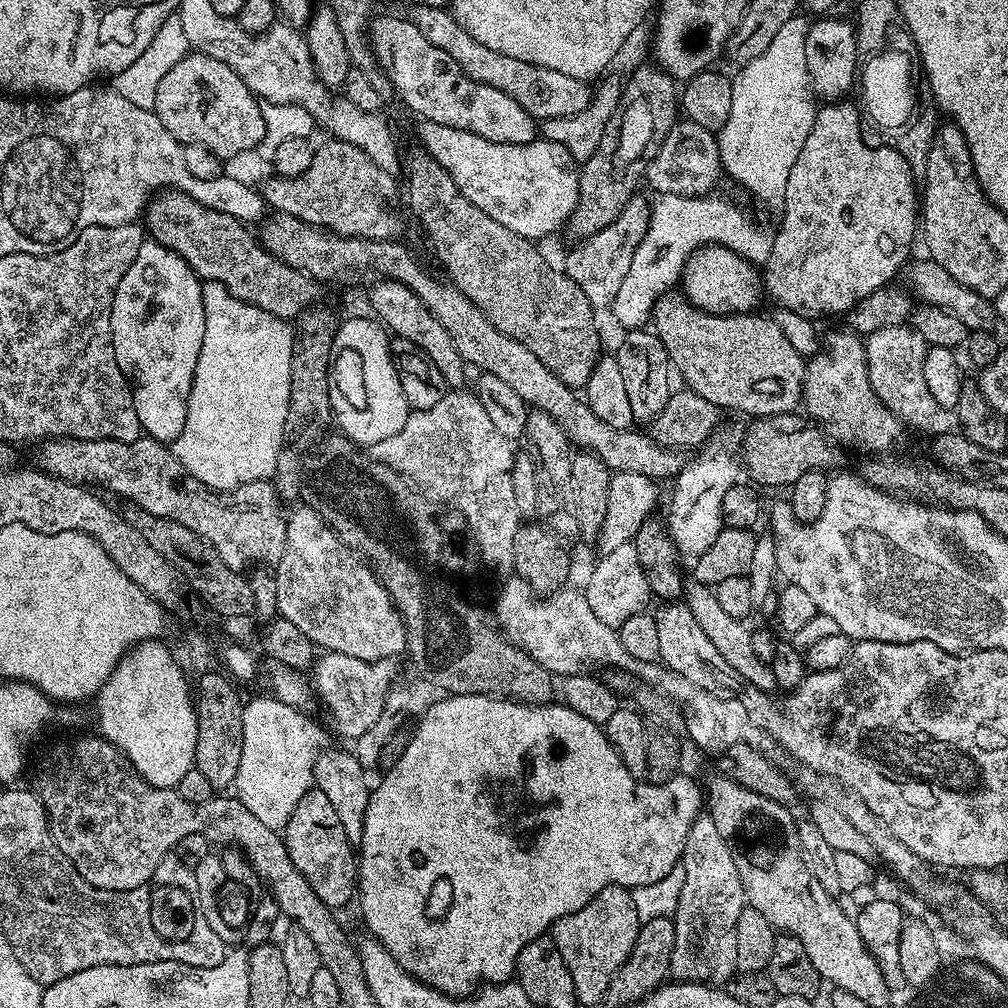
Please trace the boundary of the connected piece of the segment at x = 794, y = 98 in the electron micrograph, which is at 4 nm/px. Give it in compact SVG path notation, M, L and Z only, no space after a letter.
M797 14L778 29L774 42L770 42L766 54L754 58L754 62L743 65L740 73L732 76L732 98L730 100L730 118L726 118L726 126L718 133L720 146L720 166L728 172L748 192L753 192L760 200L772 204L783 201L786 194L786 182L790 182L790 170L794 170L794 162L798 162L798 154L802 154L802 145L810 138L810 130L814 126L814 118L818 111L818 97L812 91L810 70L806 70L806 36L808 34L809 17Z

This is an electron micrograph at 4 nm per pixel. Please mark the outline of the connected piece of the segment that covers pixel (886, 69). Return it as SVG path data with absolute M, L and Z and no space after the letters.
M891 50L869 56L859 65L858 88L859 84L858 108L862 113L865 137L873 145L898 150L898 154L906 158L913 173L924 173L930 146L936 137L938 119L936 120L937 113L935 111L932 113L928 109L927 102L920 100L911 58L904 52L891 52Z

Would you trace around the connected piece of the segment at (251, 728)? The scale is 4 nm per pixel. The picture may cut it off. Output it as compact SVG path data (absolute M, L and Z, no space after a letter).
M271 694L256 696L244 705L242 714L242 762L238 766L234 795L237 800L262 822L262 826L270 826L270 830L280 832L288 825L290 814L294 814L294 806L302 802L302 794L306 794L314 786L312 775L316 759L320 756L320 728L303 711L294 706L275 699Z

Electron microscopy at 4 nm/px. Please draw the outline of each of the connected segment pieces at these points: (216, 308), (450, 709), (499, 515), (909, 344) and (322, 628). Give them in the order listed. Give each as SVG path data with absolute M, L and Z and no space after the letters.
M218 281L204 284L204 309L206 330L188 395L186 426L182 426L179 438L171 441L170 447L191 476L218 492L227 492L255 480L271 481L276 474L278 454L284 441L286 410L290 406L293 325L250 302L240 301Z
M451 694L445 695L440 699L444 700L430 705L425 710L424 717L420 720L420 725L418 723L415 725L410 744L404 751L402 758L399 759L398 764L389 772L383 773L379 777L381 779L380 785L375 785L372 788L372 797L366 806L362 838L358 845L358 904L360 900L360 916L364 919L365 926L368 927L367 935L371 939L379 940L380 945L411 976L418 977L423 984L429 984L432 988L445 992L448 996L462 997L473 995L481 985L487 986L511 981L516 971L516 959L522 950L522 946L526 946L526 942L534 942L534 938L545 935L551 929L552 924L558 922L558 918L562 918L566 914L574 914L574 910L582 910L582 906L586 906L586 902L590 902L590 898L594 898L594 894L606 890L606 886L618 886L619 888L631 890L638 886L650 886L654 882L658 882L658 878L666 878L666 874L670 874L670 870L674 870L674 866L681 863L684 847L686 846L686 834L690 834L690 826L694 826L694 822L701 819L702 809L706 804L706 792L701 785L699 788L690 777L684 776L685 774L677 774L673 780L667 780L664 784L645 782L643 779L632 776L630 770L626 770L622 758L618 758L614 746L610 746L603 727L590 722L590 718L578 714L578 710L568 707L563 702L520 704L517 700L509 700L502 696L454 696Z
M445 391L442 402L430 406L430 410L409 411L406 426L402 426L402 430L398 430L398 434L393 434L391 438L382 438L382 442L371 445L370 456L371 459L389 464L394 471L407 477L433 500L459 512L478 549L479 559L508 574L513 571L514 534L518 534L522 523L518 502L514 502L514 485L510 482L517 453L512 452L513 441L498 434L498 429L494 422L490 422L475 391L464 391Z
M908 324L886 326L886 330L878 330L864 340L870 386L882 406L886 406L886 410L890 410L909 429L928 432L929 437L946 436L953 431L954 416L938 404L926 386L923 368L929 347L922 334Z
M300 506L296 513L287 517L288 525L286 526L286 550L282 554L282 558L274 566L274 575L277 580L277 602L274 605L275 611L283 619L294 622L294 626L298 626L298 630L302 630L302 634L306 634L306 638L316 645L317 649L324 652L337 652L338 654L346 654L350 658L362 658L363 660L386 660L396 658L407 649L406 630L404 629L404 620L396 610L396 603L390 598L388 591L384 589L383 582L376 577L376 573L368 567L367 563L361 557L357 556L350 548L346 548L344 543L336 537L336 531L328 527L328 523L320 517L314 509L307 506Z

